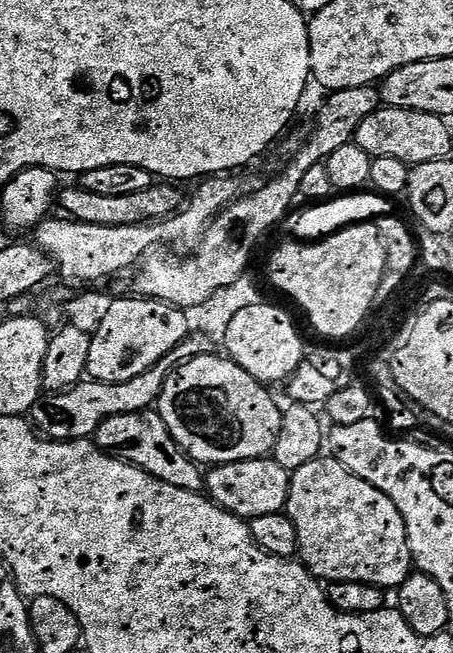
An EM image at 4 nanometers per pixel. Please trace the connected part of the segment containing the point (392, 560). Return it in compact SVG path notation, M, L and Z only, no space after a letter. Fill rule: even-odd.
M317 458L306 462L306 466L291 473L291 477L286 514L290 518L290 522L294 522L294 530L298 530L298 546L300 547L298 559L317 580L321 582L362 582L385 590L399 589L400 585L406 582L406 578L414 571L410 546L406 538L406 522L402 522L402 514L398 514L398 506L394 506L394 502L390 502L390 498L386 498L386 494L382 494L382 490L378 490L374 486L370 486L370 482L350 474L350 470L346 470L346 466L342 466L331 458Z

